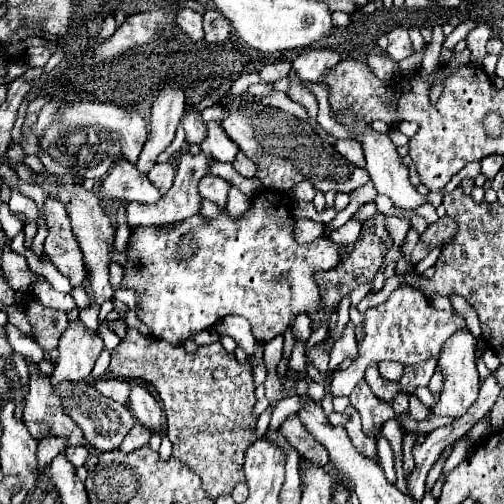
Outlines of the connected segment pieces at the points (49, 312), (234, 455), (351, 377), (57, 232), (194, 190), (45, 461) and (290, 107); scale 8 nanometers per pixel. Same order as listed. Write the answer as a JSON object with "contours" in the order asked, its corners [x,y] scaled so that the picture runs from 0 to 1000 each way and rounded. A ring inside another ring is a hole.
{"contours":[[[[52,579],[48,623],[63,647],[63,667],[79,683],[83,694],[115,690],[115,675],[123,659],[135,651],[131,619],[115,619],[79,603],[67,579]]],[[[254,651],[250,671],[222,694],[218,738],[238,750],[278,750],[298,758],[325,802],[333,829],[333,869],[345,885],[341,905],[365,917],[381,937],[389,937],[401,952],[401,964],[417,988],[433,988],[440,980],[456,980],[460,968],[484,948],[484,897],[508,869],[508,833],[500,813],[508,802],[504,786],[504,754],[500,754],[500,722],[476,722],[464,702],[448,698],[437,679],[397,687],[389,698],[369,698],[365,687],[341,687],[306,667],[282,667],[270,651]]],[[[802,563],[802,567],[786,571],[762,603],[726,615],[722,655],[726,655],[726,667],[714,679],[710,710],[687,734],[663,742],[667,746],[659,754],[663,786],[694,786],[702,766],[722,750],[722,734],[730,726],[754,722],[762,714],[786,714],[798,726],[810,726],[810,722],[825,722],[825,718],[837,718],[849,710],[869,710],[881,679],[901,659],[929,655],[929,651],[925,651],[921,631],[909,619],[881,619],[881,615],[857,611],[849,591],[833,575]]],[[[95,389],[87,405],[87,425],[95,440],[87,500],[99,508],[99,520],[139,556],[143,567],[163,567],[175,544],[163,516],[163,496],[155,492],[155,476],[147,476],[127,405]]],[[[365,302],[357,310],[357,321],[353,321],[353,349],[341,365],[341,373],[310,401],[310,405],[274,405],[274,401],[258,401],[254,405],[254,448],[258,452],[274,452],[274,448],[325,448],[325,444],[345,444],[353,437],[365,437],[365,433],[377,433],[385,425],[397,421],[397,385],[393,385],[393,361],[401,349],[413,345],[421,329],[421,317],[417,310],[409,310],[405,302],[381,310],[377,302]]],[[[103,865],[75,881],[75,933],[91,933],[91,925],[103,917],[107,905],[115,905],[123,893],[131,893],[131,869]]],[[[542,181],[536,188],[504,190],[506,200],[518,202],[538,212],[556,214],[573,226],[587,230],[603,242],[611,242],[611,226],[605,214],[593,204],[577,198],[567,185],[556,181]]]]}

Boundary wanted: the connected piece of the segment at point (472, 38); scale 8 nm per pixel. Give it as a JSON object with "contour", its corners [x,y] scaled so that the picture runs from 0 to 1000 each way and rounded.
{"contour":[[[948,48],[929,71],[929,99],[933,99],[933,123],[956,127],[956,115],[964,111],[964,83],[976,71],[976,48]]]}

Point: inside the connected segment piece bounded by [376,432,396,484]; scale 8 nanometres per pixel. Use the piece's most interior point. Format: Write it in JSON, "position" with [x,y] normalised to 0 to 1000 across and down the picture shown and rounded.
{"position":[762,891]}

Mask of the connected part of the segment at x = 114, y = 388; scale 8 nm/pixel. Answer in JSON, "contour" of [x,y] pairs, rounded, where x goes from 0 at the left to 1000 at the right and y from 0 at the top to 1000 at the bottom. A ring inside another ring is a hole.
{"contour":[[[194,754],[187,762],[187,770],[206,782],[210,790],[222,790],[230,798],[254,802],[254,786],[258,786],[258,762],[246,754]]]}

